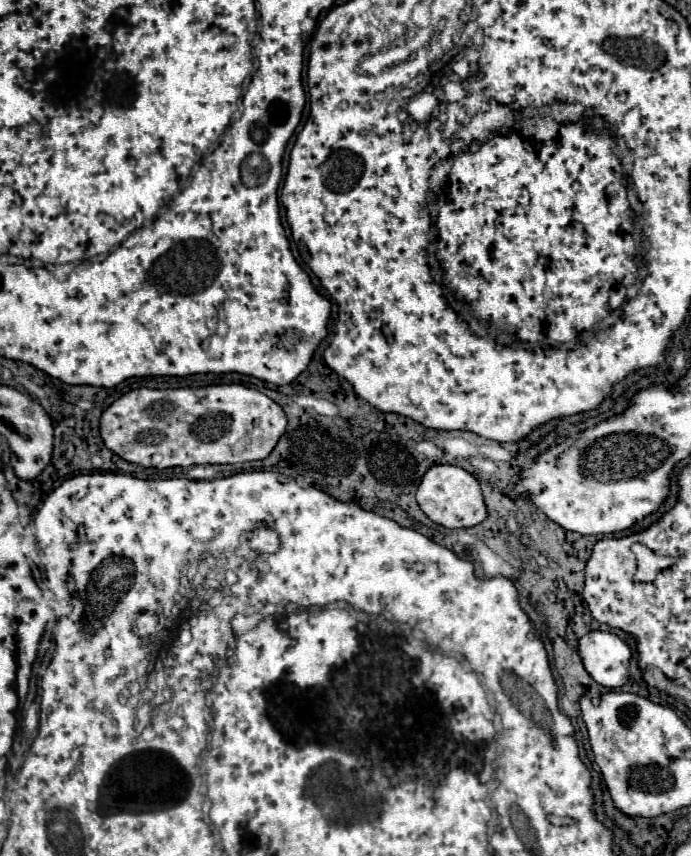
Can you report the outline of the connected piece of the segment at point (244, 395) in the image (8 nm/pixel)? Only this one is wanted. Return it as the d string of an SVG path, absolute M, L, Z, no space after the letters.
M240 383L202 388L134 389L114 401L100 419L100 435L110 451L140 467L190 467L214 463L246 463L264 459L286 431L286 413L268 395Z

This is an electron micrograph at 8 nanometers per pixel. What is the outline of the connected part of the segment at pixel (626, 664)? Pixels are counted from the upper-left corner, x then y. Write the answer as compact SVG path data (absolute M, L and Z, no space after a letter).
M592 631L580 639L578 651L586 671L604 687L618 689L628 683L632 649L618 635Z

